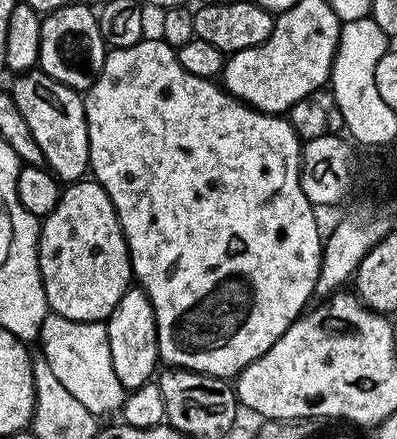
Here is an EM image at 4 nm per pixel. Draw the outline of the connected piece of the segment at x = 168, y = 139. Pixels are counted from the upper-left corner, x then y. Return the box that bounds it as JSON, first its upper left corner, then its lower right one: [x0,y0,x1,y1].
[84,39,322,379]

